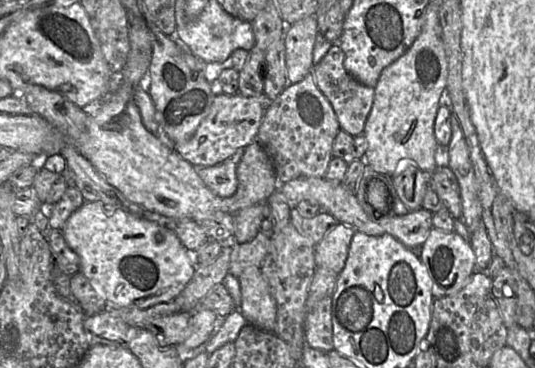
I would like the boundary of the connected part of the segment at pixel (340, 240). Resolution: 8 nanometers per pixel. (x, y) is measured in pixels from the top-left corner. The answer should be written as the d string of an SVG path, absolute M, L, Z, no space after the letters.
M338 222L314 246L316 268L327 268L339 274L348 256L349 246L355 229Z

